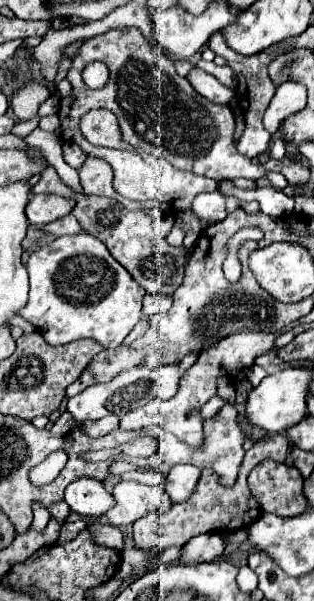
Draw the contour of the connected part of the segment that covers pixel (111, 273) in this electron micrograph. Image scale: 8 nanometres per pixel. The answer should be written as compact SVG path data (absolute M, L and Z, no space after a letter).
M86 233L64 235L34 251L26 263L30 295L20 317L30 321L50 345L66 345L78 339L96 339L106 349L118 347L140 321L144 289L130 273L110 257L102 241Z

